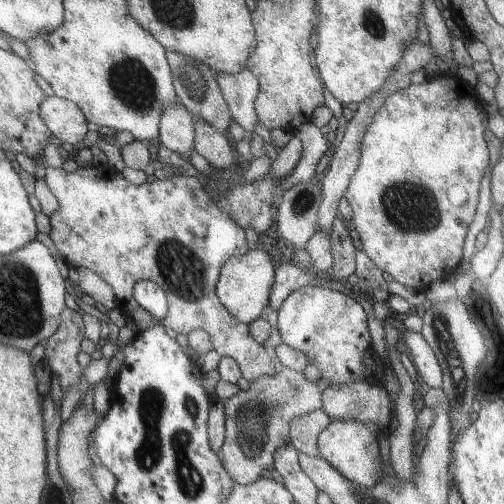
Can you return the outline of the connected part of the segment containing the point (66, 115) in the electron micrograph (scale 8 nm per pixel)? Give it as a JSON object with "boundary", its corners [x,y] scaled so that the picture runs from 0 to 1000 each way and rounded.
{"boundary":[[[95,192],[77,212],[77,226],[115,278],[143,288],[171,270],[171,230],[147,202]]]}

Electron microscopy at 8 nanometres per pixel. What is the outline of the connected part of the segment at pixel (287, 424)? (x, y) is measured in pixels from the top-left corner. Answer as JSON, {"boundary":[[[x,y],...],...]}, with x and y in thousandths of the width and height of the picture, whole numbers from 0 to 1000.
{"boundary":[[[560,726],[546,744],[516,746],[496,760],[492,774],[476,774],[458,790],[444,794],[446,812],[446,877],[438,887],[437,913],[464,956],[492,962],[506,956],[528,933],[544,927],[546,901],[560,885],[577,881],[579,837],[623,813],[641,813],[641,770],[629,756],[615,756],[599,736],[583,736]]]}

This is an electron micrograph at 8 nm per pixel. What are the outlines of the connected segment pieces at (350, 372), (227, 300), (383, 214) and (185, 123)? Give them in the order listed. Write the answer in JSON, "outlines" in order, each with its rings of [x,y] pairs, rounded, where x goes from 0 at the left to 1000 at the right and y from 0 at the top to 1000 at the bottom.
{"outlines":[[[[645,565],[597,569],[567,591],[567,597],[552,615],[552,655],[560,669],[560,681],[601,696],[609,704],[613,720],[619,720],[637,736],[637,750],[651,750],[657,756],[653,768],[688,764],[690,758],[714,754],[714,746],[718,746],[718,714],[714,710],[722,706],[722,694],[734,687],[730,623],[718,611],[714,599],[706,599],[694,587],[667,579]]],[[[510,492],[476,510],[460,510],[448,522],[435,548],[431,583],[458,625],[464,625],[476,641],[496,645],[536,603],[536,581],[544,571],[544,560],[544,528],[540,528],[532,504]]],[[[869,151],[869,155],[849,155],[841,167],[815,167],[788,185],[780,185],[766,200],[766,208],[742,230],[742,240],[728,252],[726,268],[718,280],[718,310],[712,313],[712,331],[698,345],[694,365],[683,385],[685,397],[698,411],[698,438],[706,448],[704,478],[710,490],[726,500],[734,520],[750,534],[772,544],[778,554],[804,569],[821,571],[825,577],[845,579],[849,563],[861,556],[885,554],[893,540],[909,528],[917,512],[917,488],[921,472],[929,464],[929,452],[940,437],[944,425],[944,405],[948,405],[948,373],[952,373],[952,353],[960,345],[960,333],[968,323],[968,294],[960,278],[960,238],[952,230],[952,218],[944,210],[948,202],[933,190],[929,179],[913,179],[913,163],[893,151]]],[[[351,202],[349,208],[333,210],[317,238],[315,274],[310,284],[321,286],[339,302],[373,312],[377,319],[387,286],[387,238],[389,230],[381,228],[357,202]]]]}

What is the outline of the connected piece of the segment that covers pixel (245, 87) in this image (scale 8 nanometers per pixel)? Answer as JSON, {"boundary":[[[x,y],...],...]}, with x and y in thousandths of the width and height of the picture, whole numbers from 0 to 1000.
{"boundary":[[[496,139],[433,151],[433,169],[448,202],[456,206],[462,238],[488,260],[502,262],[516,244],[506,222],[506,200],[514,187],[512,155]]]}

